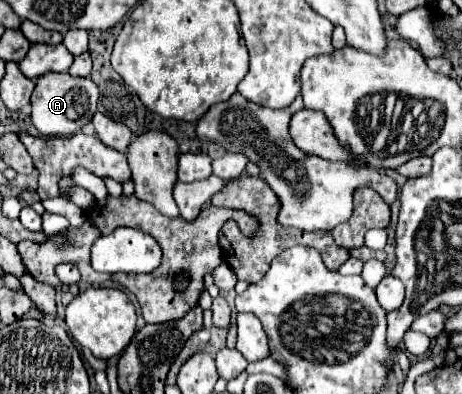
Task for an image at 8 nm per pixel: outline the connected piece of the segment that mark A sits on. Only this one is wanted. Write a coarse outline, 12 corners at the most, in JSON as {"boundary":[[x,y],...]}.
{"boundary":[[68,72],[42,74],[32,124],[70,136],[92,120],[98,86]]}

